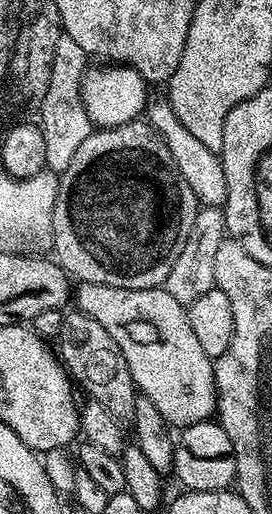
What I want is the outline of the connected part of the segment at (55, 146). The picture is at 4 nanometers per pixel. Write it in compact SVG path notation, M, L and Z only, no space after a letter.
M63 33L56 45L48 90L38 104L38 110L40 110L38 125L44 135L46 168L55 174L61 174L68 168L80 143L90 136L94 128L87 116L87 111L84 110L81 97L82 76L87 67L86 51L69 35Z

